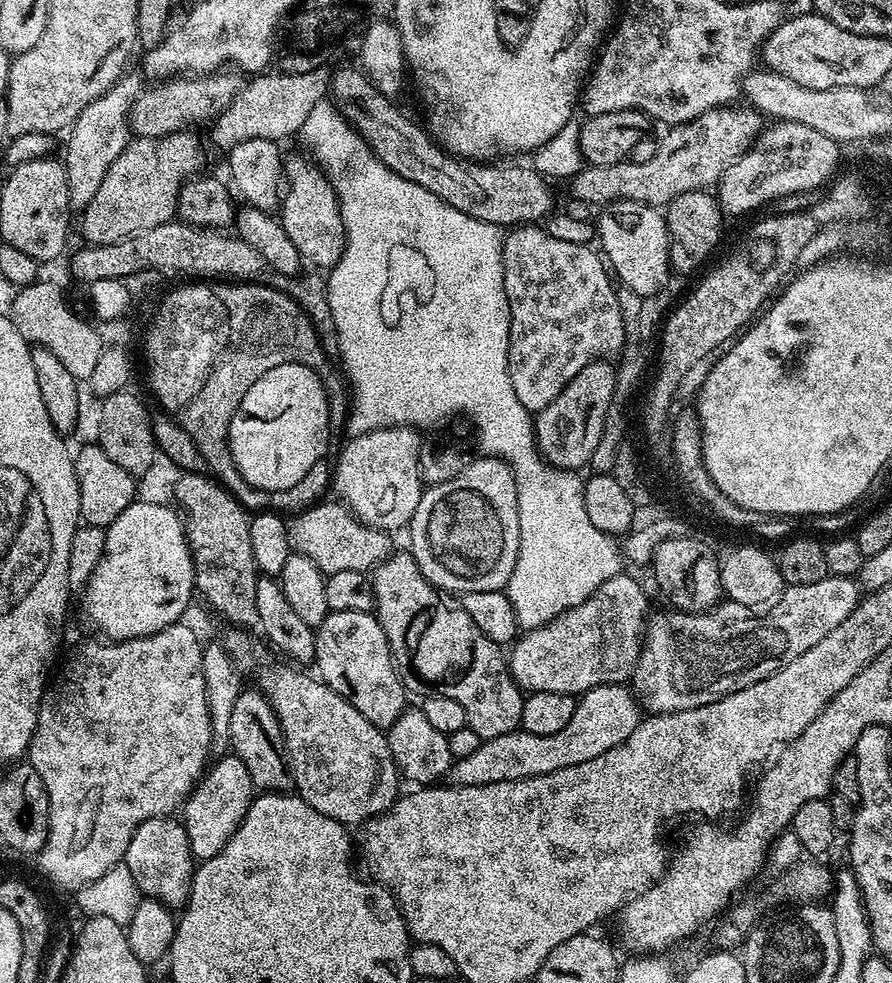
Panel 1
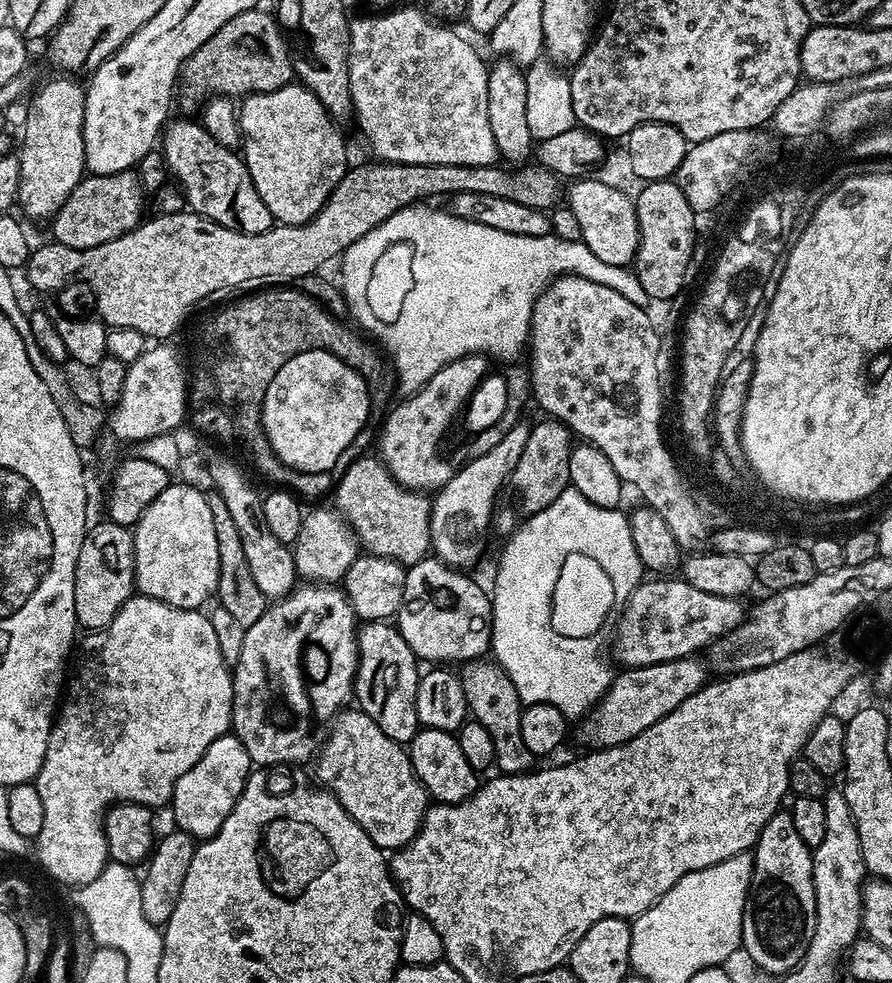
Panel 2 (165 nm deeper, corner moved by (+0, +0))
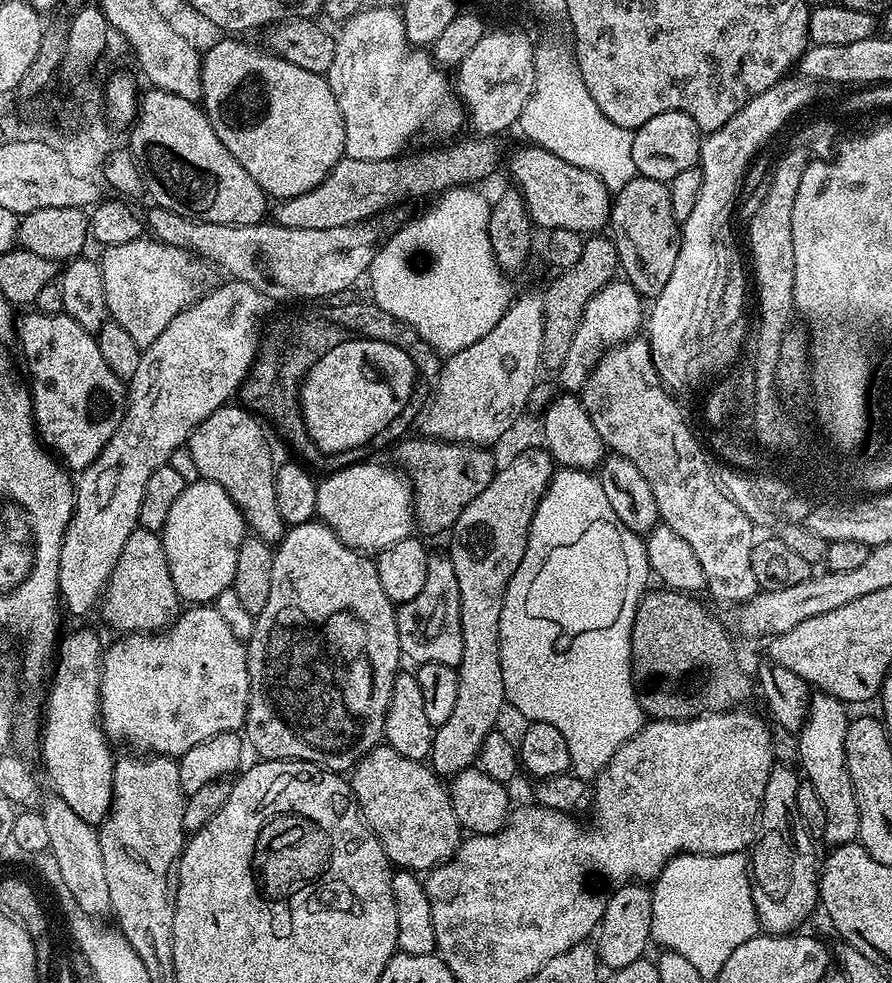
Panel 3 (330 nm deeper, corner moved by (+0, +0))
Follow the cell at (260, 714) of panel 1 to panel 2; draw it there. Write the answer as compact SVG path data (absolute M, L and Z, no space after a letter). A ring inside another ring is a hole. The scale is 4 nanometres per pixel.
M301 583L293 588L289 596L279 597L275 602L269 603L268 609L250 626L244 630L242 638L242 654L238 654L238 662L232 674L232 726L231 731L246 746L246 754L250 754L253 765L256 766L304 766L304 764L317 755L318 746L323 745L324 737L330 725L340 715L347 700L354 696L356 683L356 633L358 621L350 602L345 598L339 587L330 584Z

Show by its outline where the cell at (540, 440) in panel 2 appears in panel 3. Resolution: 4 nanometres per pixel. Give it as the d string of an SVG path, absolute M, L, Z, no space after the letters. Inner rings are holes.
M539 446L528 449L525 453L518 455L506 470L496 469L494 478L490 482L490 486L486 486L486 490L482 490L482 494L478 494L478 498L474 498L466 506L466 510L462 510L462 514L458 514L458 518L452 523L450 529L450 537L452 541L448 544L446 555L448 561L454 566L454 578L458 578L458 594L460 595L460 621L462 622L462 658L458 665L460 677L458 678L458 698L454 702L454 714L450 714L450 718L446 718L446 722L442 722L435 729L432 737L432 755L430 757L430 767L437 776L441 778L451 778L464 768L471 768L477 763L480 755L480 747L482 746L482 738L486 738L486 734L490 734L497 727L496 719L500 716L500 711L506 708L506 697L504 694L504 683L502 682L502 658L500 657L500 615L502 614L502 602L506 598L506 590L510 578L514 578L514 570L518 570L518 566L522 562L522 558L526 554L526 546L528 545L528 535L530 534L530 526L534 514L538 510L538 506L542 502L542 498L546 494L546 490L550 486L554 475L554 461L551 454L548 453L547 447Z

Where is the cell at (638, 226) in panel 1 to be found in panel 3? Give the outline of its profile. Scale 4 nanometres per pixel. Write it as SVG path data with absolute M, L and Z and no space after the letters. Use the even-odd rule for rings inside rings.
M533 146L533 148L520 148L507 161L508 168L512 171L511 183L524 195L528 213L533 225L537 229L551 230L553 228L569 228L581 234L596 234L607 229L612 215L613 193L602 182L600 176L595 176L590 170L582 170L554 154L550 150Z

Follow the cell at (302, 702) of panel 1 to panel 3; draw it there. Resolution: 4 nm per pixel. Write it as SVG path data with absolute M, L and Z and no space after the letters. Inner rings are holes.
M377 746L356 763L355 768L351 769L351 776L350 792L356 801L356 806L364 817L365 824L378 838L389 861L397 869L424 874L435 868L437 864L451 860L457 848L460 847L462 829L454 814L454 806L450 806L445 781L437 776L427 763L402 758L398 750L387 746Z

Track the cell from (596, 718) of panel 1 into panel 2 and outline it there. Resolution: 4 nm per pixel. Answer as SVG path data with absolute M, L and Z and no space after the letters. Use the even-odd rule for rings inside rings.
M685 658L683 660L671 660L670 662L658 662L641 668L624 668L613 679L612 685L606 690L606 694L594 705L592 711L579 721L580 740L592 750L601 748L613 748L622 742L630 742L646 726L654 726L670 710L682 706L690 694L694 694L709 683L710 672L700 658Z

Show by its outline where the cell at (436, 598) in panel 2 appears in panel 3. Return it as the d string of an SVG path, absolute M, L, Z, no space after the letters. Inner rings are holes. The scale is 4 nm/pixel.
M429 555L426 566L426 583L422 591L399 605L396 610L398 642L401 653L413 660L413 665L459 665L462 658L462 622L460 621L460 595L458 578L454 578L454 566L447 555Z

